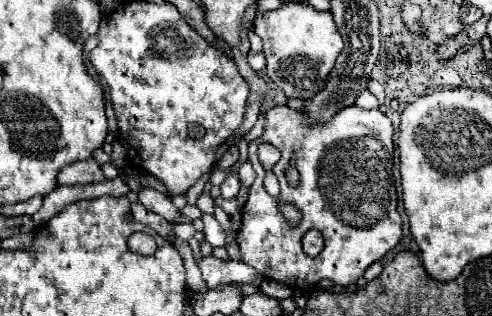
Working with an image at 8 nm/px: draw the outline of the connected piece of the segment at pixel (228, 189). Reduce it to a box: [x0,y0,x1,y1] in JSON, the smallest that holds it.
[220,173,240,199]

